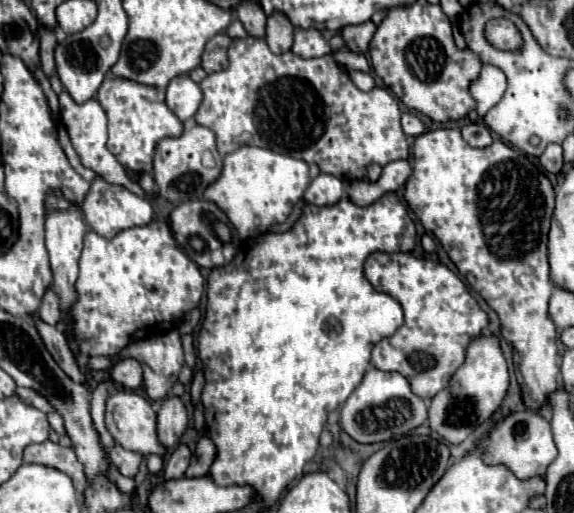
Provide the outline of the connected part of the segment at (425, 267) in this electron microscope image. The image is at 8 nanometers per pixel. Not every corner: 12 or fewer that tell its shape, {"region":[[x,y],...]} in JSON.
{"region":[[375,252],[405,324],[371,364],[433,398],[489,318],[441,262]]}

